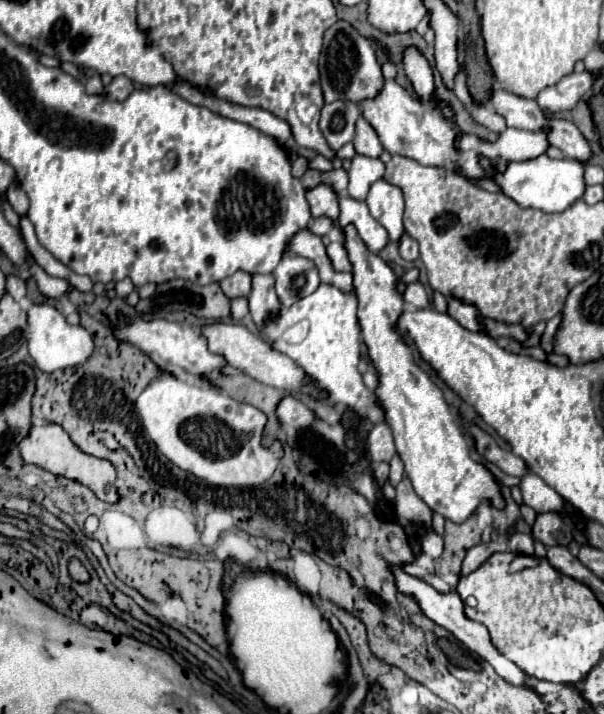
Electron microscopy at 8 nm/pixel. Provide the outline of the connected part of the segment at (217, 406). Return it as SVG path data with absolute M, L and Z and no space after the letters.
M161 372L157 378L153 378L147 388L141 392L141 396L135 402L137 412L143 420L143 426L155 446L179 468L185 472L191 472L215 486L255 486L263 484L263 474L273 474L279 460L283 458L283 446L279 440L273 440L269 446L261 442L263 430L267 424L267 416L251 406L233 400L231 396L223 394L221 390L203 390L197 386L191 386L177 376L169 372Z

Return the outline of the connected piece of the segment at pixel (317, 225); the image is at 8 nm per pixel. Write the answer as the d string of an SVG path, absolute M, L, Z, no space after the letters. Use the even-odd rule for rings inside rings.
M319 217L315 219L311 227L311 232L320 237L324 237L334 228L333 221L328 217Z

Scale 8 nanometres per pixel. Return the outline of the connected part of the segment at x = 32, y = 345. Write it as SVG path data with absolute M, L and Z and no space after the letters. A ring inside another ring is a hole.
M35 304L29 308L27 344L29 344L29 356L33 358L35 366L41 372L55 372L59 368L83 364L83 360L87 360L87 356L91 356L93 352L93 340L89 332L81 326L69 326L65 322L65 316L47 304Z

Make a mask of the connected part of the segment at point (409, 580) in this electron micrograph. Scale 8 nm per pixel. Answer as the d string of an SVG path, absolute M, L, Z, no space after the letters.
M393 568L393 574L395 574L397 588L399 588L403 594L413 596L413 598L417 600L417 604L421 606L421 610L423 610L425 616L429 616L435 624L447 628L447 630L449 630L459 642L463 642L471 652L479 654L485 662L489 662L489 664L493 666L493 670L495 670L505 682L509 682L509 684L513 684L513 686L523 686L523 688L529 686L527 674L525 674L523 670L519 670L519 668L517 668L511 660L507 660L503 654L499 654L499 650L491 644L491 638L489 638L487 628L483 628L483 624L479 624L479 622L475 622L475 620L469 620L469 618L465 616L465 612L463 612L463 600L459 598L457 592L439 594L439 592L437 592L435 588L431 588L427 582L423 582L423 580L419 580L419 578L413 578L413 576L405 574L401 568Z

